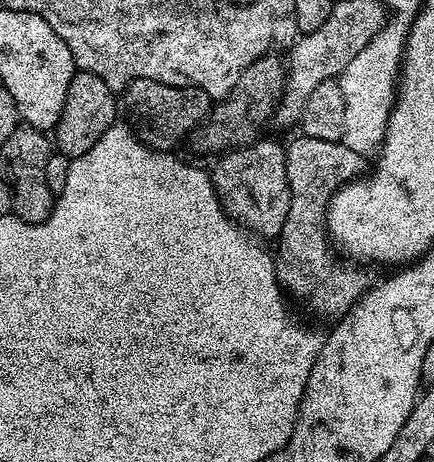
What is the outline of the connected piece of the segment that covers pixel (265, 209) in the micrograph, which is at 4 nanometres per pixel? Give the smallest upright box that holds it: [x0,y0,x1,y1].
[211,138,291,240]

